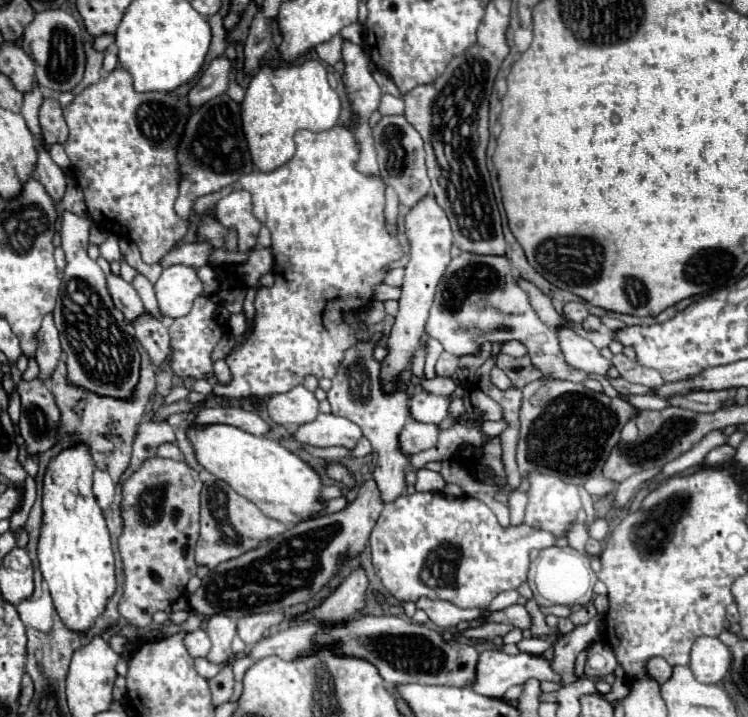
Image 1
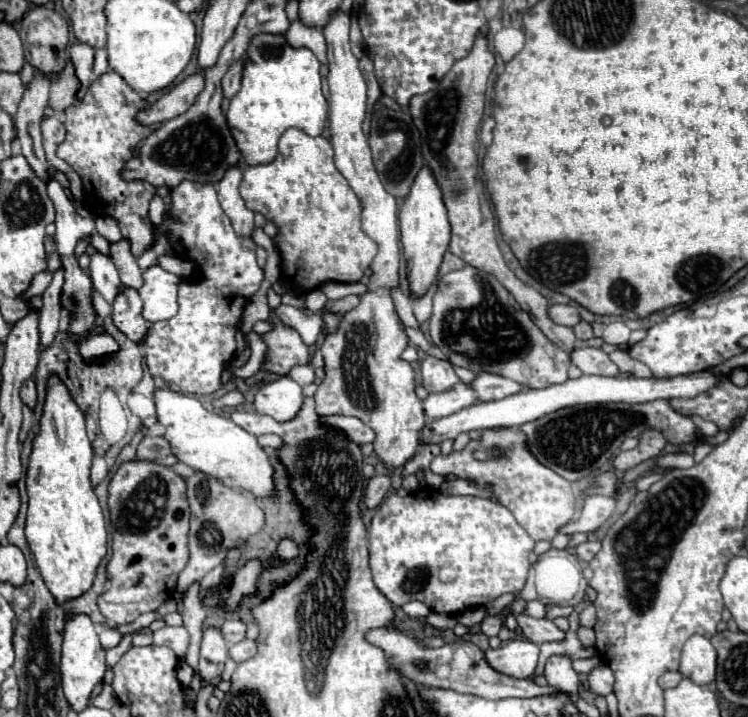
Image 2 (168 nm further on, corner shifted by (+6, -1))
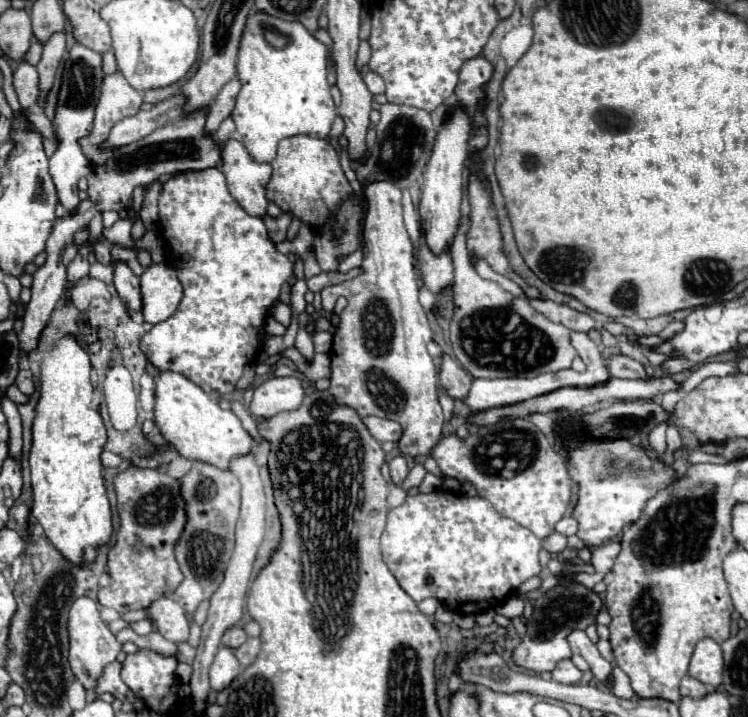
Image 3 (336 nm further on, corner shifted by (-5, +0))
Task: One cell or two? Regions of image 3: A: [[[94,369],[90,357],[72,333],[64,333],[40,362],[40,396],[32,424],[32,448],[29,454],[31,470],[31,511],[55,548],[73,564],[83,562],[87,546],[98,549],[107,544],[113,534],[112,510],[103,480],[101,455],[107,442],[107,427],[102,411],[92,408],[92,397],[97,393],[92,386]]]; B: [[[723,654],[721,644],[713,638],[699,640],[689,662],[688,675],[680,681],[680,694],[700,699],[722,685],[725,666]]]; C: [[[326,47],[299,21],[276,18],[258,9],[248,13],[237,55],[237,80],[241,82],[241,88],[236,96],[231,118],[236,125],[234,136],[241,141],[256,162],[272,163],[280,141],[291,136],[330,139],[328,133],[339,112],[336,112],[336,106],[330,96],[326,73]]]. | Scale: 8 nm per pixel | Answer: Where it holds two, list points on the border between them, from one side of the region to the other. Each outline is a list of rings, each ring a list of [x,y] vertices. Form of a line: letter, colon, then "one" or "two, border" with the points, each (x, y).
A: one
B: two, border (688, 675), (695, 677), (712, 689)
C: one

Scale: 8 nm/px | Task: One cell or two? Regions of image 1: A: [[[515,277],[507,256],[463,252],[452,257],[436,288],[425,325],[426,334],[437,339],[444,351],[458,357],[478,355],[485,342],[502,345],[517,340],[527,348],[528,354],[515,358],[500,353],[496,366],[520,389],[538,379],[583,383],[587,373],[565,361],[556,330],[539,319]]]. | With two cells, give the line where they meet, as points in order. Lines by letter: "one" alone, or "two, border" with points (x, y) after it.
A: two, border (528, 354), (531, 365), (542, 378)

